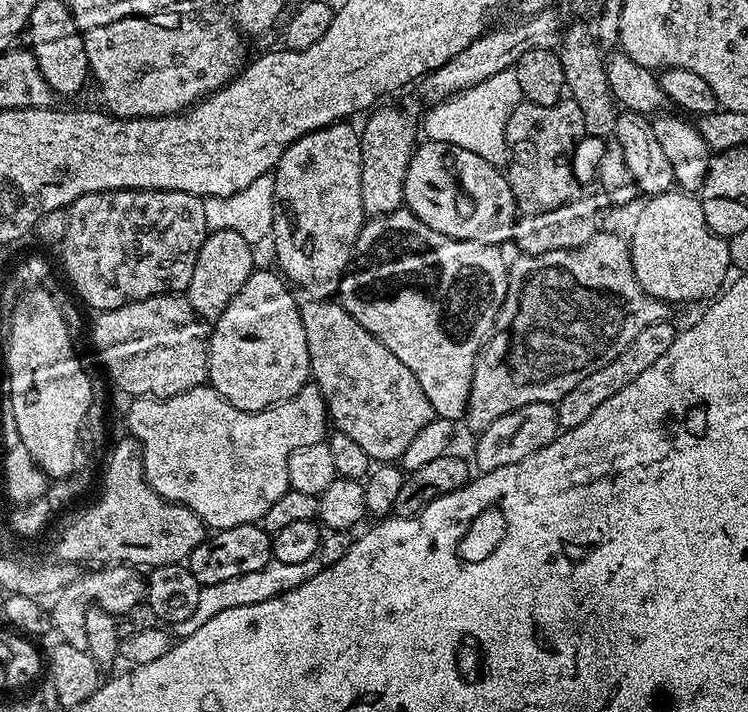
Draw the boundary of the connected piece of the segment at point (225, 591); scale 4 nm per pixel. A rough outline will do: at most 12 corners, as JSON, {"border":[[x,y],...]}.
{"border":[[273,559],[262,570],[203,585],[175,635],[194,634],[222,610],[254,606],[314,578],[306,562]]}

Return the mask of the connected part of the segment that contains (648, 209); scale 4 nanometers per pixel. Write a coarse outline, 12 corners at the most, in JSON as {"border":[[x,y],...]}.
{"border":[[647,197],[627,237],[642,290],[711,301],[732,268],[699,199]]}

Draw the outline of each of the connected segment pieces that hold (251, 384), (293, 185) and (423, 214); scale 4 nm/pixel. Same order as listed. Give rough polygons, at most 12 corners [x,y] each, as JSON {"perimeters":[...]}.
{"perimeters":[[[253,270],[214,321],[207,383],[261,412],[312,375],[293,289]],[[360,134],[298,138],[272,176],[289,285],[339,293],[366,223]],[[417,143],[403,207],[446,238],[504,246],[516,199],[497,165]]]}

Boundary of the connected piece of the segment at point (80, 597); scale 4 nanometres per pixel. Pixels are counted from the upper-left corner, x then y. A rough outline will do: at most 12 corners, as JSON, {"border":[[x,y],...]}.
{"border":[[127,564],[77,575],[59,593],[54,628],[87,648],[89,606],[127,617],[146,596],[146,580]]}

